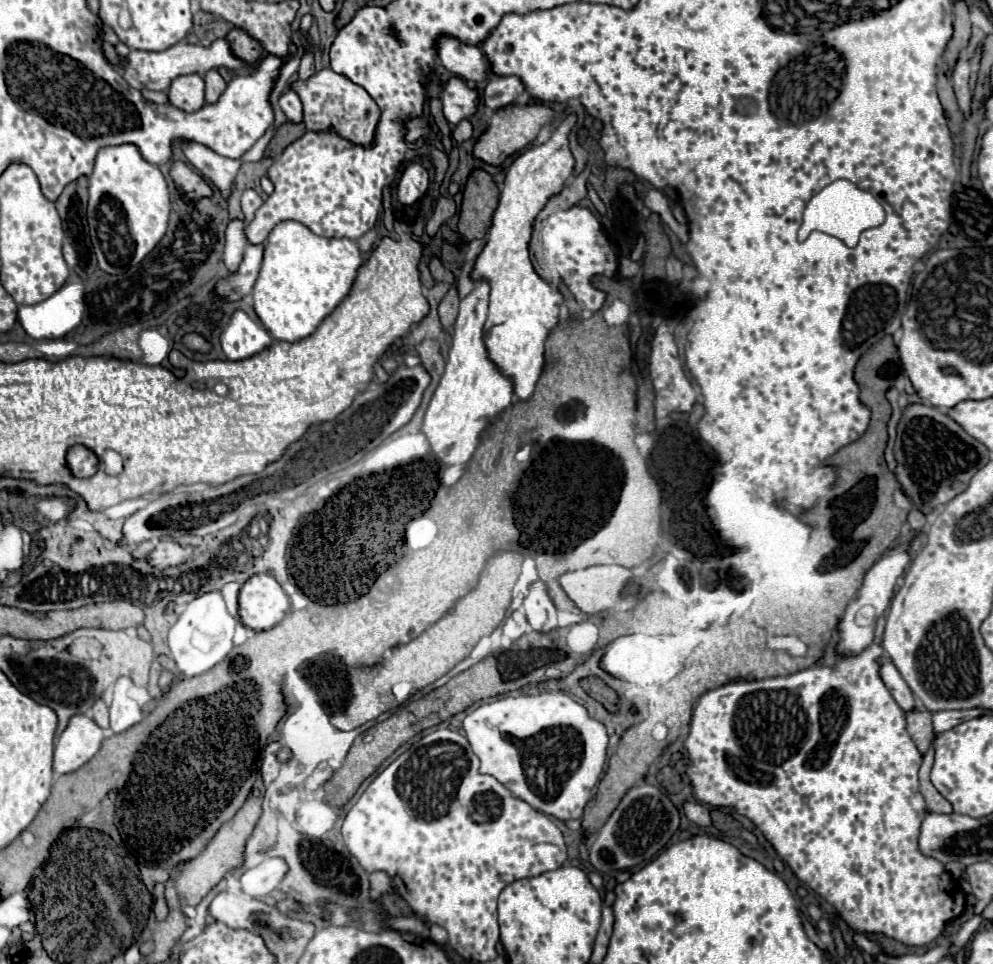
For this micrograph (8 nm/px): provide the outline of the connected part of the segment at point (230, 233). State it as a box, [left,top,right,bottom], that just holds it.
[224,220,248,272]

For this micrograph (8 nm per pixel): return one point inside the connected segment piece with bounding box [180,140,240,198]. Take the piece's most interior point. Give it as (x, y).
(222, 171)

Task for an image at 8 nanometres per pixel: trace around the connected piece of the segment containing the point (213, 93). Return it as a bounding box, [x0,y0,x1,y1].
[204,70,226,104]

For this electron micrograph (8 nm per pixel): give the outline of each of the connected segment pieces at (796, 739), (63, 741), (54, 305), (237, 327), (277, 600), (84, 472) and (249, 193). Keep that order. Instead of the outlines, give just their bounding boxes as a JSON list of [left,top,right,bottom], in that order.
[[686,644,966,947],[54,714,104,774],[18,274,84,340],[220,310,272,360],[240,574,290,630],[66,446,98,478],[242,190,262,222]]

